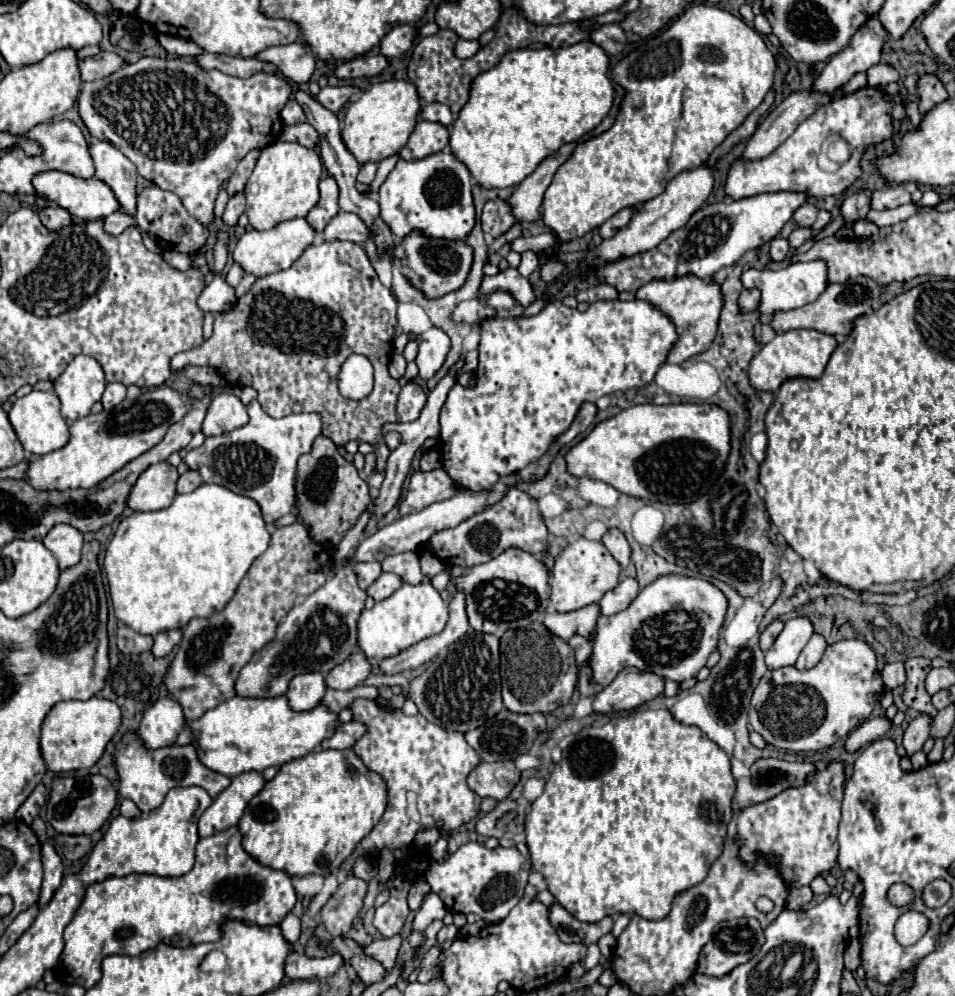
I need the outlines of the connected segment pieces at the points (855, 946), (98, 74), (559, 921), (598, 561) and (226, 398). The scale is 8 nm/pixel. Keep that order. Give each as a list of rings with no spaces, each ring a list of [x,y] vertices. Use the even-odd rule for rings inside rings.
[[[850,938],[848,943],[844,953],[844,966],[854,972],[861,966],[861,945],[859,938]]]
[[[99,52],[97,56],[79,62],[79,72],[83,82],[93,82],[117,72],[125,62],[115,52]]]
[[[557,902],[551,906],[551,924],[555,924],[555,930],[559,932],[559,938],[563,942],[583,942],[583,944],[597,942],[601,936],[609,934],[611,928],[613,928],[611,916],[605,916],[599,922],[587,924],[587,922],[577,920],[575,916],[571,916]]]
[[[581,536],[565,550],[561,550],[559,556],[555,558],[555,564],[551,568],[551,578],[549,578],[551,606],[557,612],[571,612],[587,604],[599,602],[607,590],[619,584],[619,572],[621,572],[619,564],[611,560],[611,554],[607,552],[607,548],[603,548],[601,542],[587,540]]]
[[[223,392],[211,400],[201,432],[205,436],[217,436],[223,432],[231,432],[243,424],[247,424],[247,410],[243,402],[237,396]]]

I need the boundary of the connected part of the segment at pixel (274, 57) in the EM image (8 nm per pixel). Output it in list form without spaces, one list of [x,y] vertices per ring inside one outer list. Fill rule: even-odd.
[[[301,42],[267,48],[265,52],[257,54],[257,58],[269,58],[281,74],[289,75],[291,80],[297,82],[309,81],[315,70],[313,52]]]

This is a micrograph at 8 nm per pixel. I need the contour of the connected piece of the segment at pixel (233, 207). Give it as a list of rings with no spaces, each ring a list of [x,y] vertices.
[[[237,192],[235,196],[229,198],[227,202],[227,208],[223,212],[223,222],[227,226],[235,226],[237,224],[237,218],[245,212],[245,194],[243,192]]]

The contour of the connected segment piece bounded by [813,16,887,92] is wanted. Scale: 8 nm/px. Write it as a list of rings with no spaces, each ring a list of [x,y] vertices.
[[[871,16],[855,32],[849,46],[829,60],[825,70],[815,78],[813,88],[819,88],[819,92],[835,92],[835,88],[845,86],[853,74],[879,64],[885,42],[887,30],[877,16]]]

